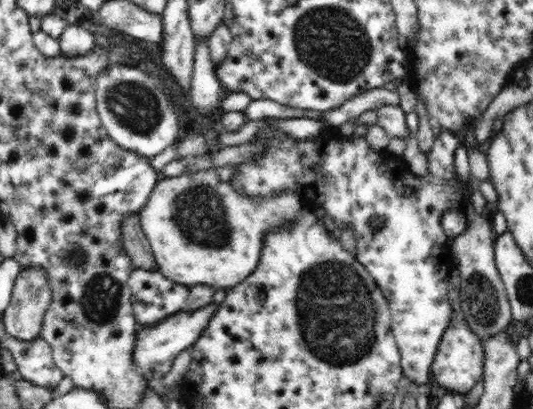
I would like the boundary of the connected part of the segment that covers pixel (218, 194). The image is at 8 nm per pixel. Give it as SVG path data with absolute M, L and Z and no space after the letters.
M209 168L193 175L164 177L156 182L146 205L138 212L141 228L149 241L157 269L177 284L205 284L213 289L231 290L259 264L263 237L283 223L294 221L303 206L299 195L287 189L274 195L247 197L233 189L229 181L219 179L218 168Z

